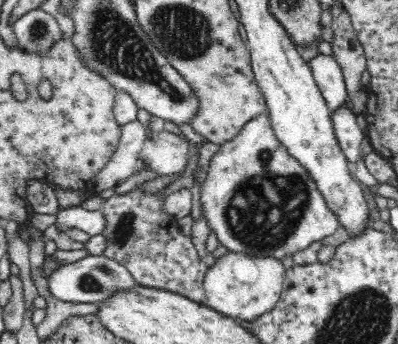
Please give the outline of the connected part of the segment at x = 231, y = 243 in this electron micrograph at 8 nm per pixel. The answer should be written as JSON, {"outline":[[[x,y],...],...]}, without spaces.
{"outline":[[[267,113],[245,123],[229,142],[220,144],[210,161],[200,192],[201,217],[229,252],[283,260],[339,228],[314,180],[276,137]]]}

